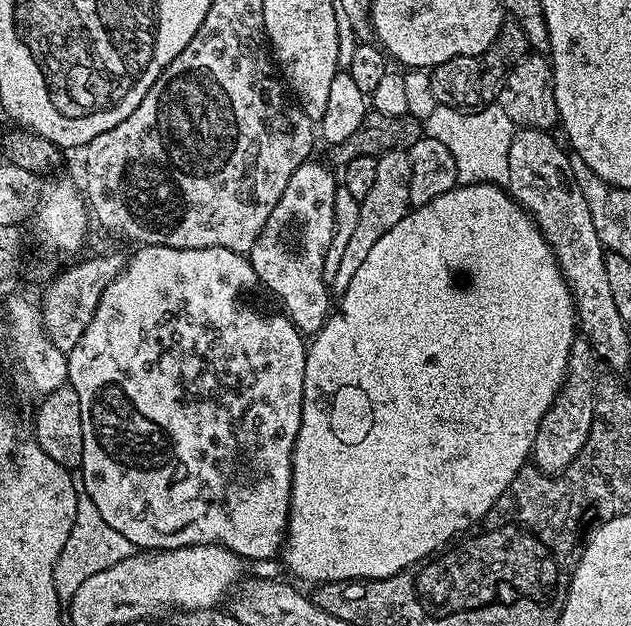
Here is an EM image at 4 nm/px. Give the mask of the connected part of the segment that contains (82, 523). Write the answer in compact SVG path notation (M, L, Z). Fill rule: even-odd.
M80 493L77 500L77 520L73 520L73 532L69 532L69 540L65 540L65 548L61 548L61 556L53 568L53 580L57 588L60 603L70 603L73 592L81 588L84 580L94 576L96 572L105 572L113 564L131 557L133 547L117 528L109 528L105 520L101 520L101 512L97 512L97 504L89 500L89 496Z

